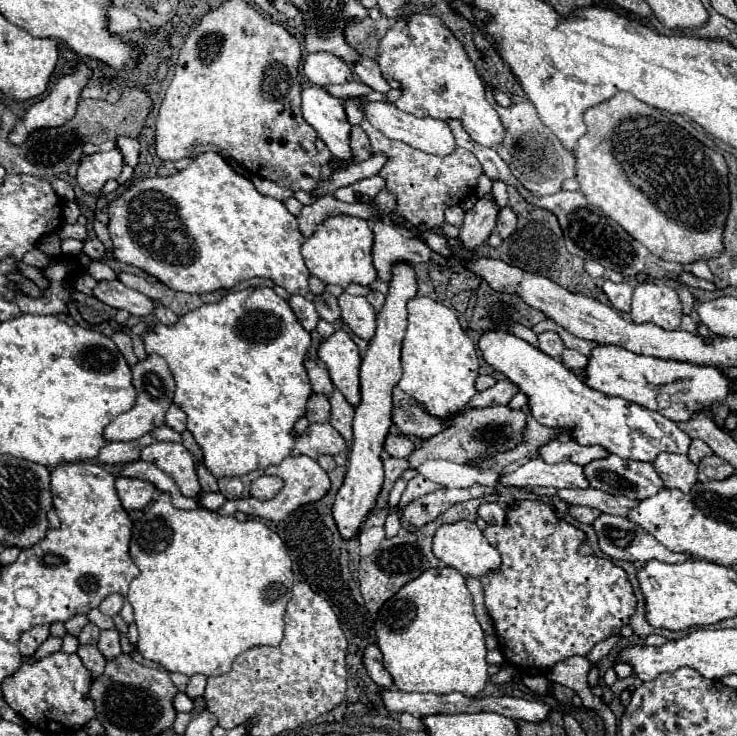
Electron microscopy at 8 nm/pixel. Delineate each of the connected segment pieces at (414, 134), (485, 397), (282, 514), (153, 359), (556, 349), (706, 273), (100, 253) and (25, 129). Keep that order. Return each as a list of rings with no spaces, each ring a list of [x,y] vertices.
[[[365,102],[365,116],[367,120],[383,134],[387,136],[389,140],[399,140],[399,142],[405,142],[421,152],[427,152],[427,154],[435,154],[435,156],[447,156],[451,154],[457,144],[455,144],[455,138],[447,126],[447,122],[443,120],[433,120],[433,118],[415,118],[411,114],[405,114],[401,112],[397,106],[393,104],[387,104],[387,102]]]
[[[501,380],[495,386],[491,386],[485,392],[477,392],[475,398],[471,398],[469,406],[493,406],[493,404],[509,404],[511,398],[519,392],[519,388],[509,382],[509,380]]]
[[[287,456],[279,466],[269,466],[264,472],[267,475],[272,473],[273,475],[281,476],[285,480],[283,490],[273,500],[267,500],[267,502],[261,502],[257,498],[227,500],[225,506],[219,510],[219,514],[235,514],[237,510],[241,510],[247,516],[259,516],[259,518],[265,518],[265,520],[279,522],[279,520],[285,520],[291,512],[295,512],[299,506],[321,500],[327,494],[327,490],[331,488],[331,480],[329,480],[327,472],[317,464],[317,460],[307,458],[307,456]]]
[[[147,354],[145,360],[141,360],[133,366],[133,384],[135,384],[135,390],[137,390],[137,404],[129,412],[119,414],[105,428],[107,440],[113,440],[113,442],[137,440],[143,434],[151,432],[153,428],[165,424],[165,412],[167,412],[169,404],[173,402],[173,394],[175,394],[175,380],[173,380],[173,374],[171,374],[167,362],[157,354]]]
[[[543,332],[543,334],[539,334],[539,350],[549,354],[551,358],[559,358],[561,352],[565,350],[565,346],[563,346],[563,340],[559,338],[559,334]]]
[[[697,260],[697,262],[691,262],[691,274],[693,274],[693,276],[697,276],[697,278],[713,280],[713,274],[711,274],[711,270],[707,268],[707,262],[705,262],[705,260]]]
[[[91,238],[83,244],[83,254],[89,256],[91,260],[103,260],[105,258],[105,246],[101,244],[99,238]]]
[[[79,62],[75,72],[61,76],[57,84],[51,88],[51,92],[25,112],[25,118],[9,134],[9,140],[13,144],[23,144],[31,130],[61,126],[63,122],[71,120],[77,110],[79,94],[87,86],[91,74],[91,68],[85,62]]]

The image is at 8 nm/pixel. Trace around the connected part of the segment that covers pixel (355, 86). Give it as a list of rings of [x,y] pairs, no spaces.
[[[345,82],[345,84],[329,84],[325,86],[325,90],[341,100],[347,98],[357,98],[357,96],[365,96],[371,92],[371,88],[367,84],[359,84],[359,82]]]

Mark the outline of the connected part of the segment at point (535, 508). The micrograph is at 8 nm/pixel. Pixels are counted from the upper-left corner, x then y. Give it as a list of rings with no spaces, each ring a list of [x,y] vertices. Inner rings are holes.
[[[515,500],[507,508],[505,524],[489,524],[483,536],[501,554],[501,566],[481,578],[485,608],[493,620],[505,662],[519,674],[547,676],[557,662],[571,656],[587,656],[597,642],[621,634],[621,628],[627,626],[629,618],[635,614],[637,598],[627,572],[609,558],[581,556],[579,548],[585,542],[585,532],[559,520],[551,502]],[[495,574],[503,580],[495,580]]]

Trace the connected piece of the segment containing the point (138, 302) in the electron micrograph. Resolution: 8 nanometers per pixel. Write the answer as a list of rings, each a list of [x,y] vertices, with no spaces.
[[[119,280],[99,282],[93,290],[93,296],[111,308],[127,310],[133,316],[149,316],[155,312],[155,304],[151,298],[147,298],[145,294],[141,294],[137,290],[123,286]]]

